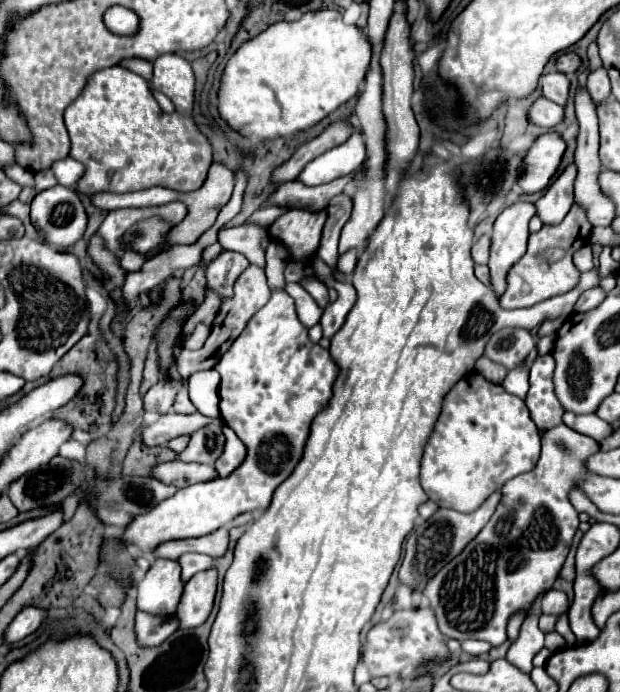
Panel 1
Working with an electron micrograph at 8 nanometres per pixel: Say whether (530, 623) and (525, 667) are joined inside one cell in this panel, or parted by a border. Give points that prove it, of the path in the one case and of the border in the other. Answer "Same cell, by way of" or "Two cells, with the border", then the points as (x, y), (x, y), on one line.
Same cell, by way of (522, 645)

